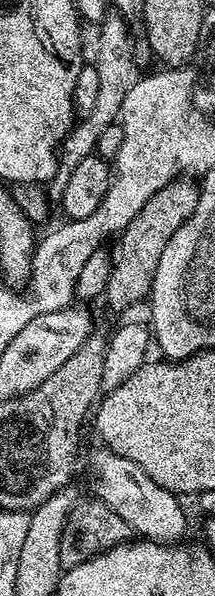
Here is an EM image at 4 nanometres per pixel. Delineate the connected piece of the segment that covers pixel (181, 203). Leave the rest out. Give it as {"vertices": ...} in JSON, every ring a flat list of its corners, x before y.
{"vertices":[[175,179,153,194,142,206,141,212,118,234,115,250,109,254,111,273,105,293,109,311,123,312,133,307,138,300,146,301,150,297,153,274,157,270,157,262,161,262,161,253,169,238,173,238,173,234,177,234,179,227,191,217,193,210,197,210,198,201,199,184,194,179]]}

